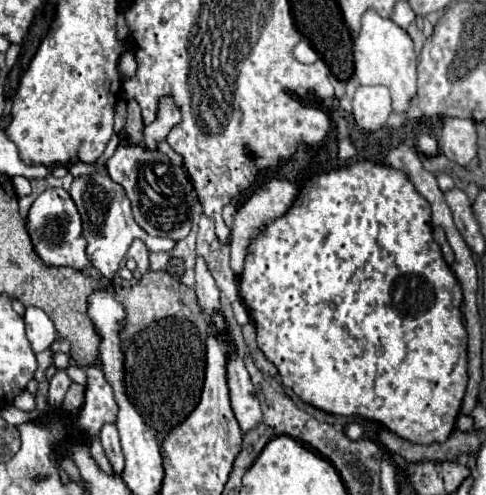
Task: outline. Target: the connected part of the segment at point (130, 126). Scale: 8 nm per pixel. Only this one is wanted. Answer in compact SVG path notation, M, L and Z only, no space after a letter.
M130 99L130 101L128 101L128 123L126 123L126 133L132 137L134 143L142 143L142 141L144 141L142 131L144 131L144 123L142 123L140 105L138 105L134 99Z

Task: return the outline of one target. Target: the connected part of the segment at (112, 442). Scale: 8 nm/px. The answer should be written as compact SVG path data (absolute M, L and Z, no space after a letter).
M104 425L104 429L100 431L100 443L106 451L106 457L114 469L116 475L122 475L124 471L124 457L122 457L122 449L120 449L120 439L118 439L118 429L116 425Z

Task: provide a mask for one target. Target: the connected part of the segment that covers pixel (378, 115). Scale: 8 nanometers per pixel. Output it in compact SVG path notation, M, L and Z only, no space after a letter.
M360 85L354 95L356 125L366 131L380 131L392 113L390 91L384 85Z

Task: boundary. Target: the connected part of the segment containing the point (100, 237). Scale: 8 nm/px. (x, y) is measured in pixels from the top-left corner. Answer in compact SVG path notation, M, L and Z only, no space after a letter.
M98 171L92 175L76 177L70 185L70 195L72 195L72 199L82 215L82 221L84 221L84 235L88 239L86 253L88 253L90 261L94 263L94 269L98 269L108 281L114 281L114 277L118 273L118 263L122 261L130 243L136 237L143 237L147 249L154 252L168 252L176 245L174 239L153 237L142 233L142 229L138 229L138 223L132 217L130 199L126 197L124 187L120 183L112 181L108 173Z

